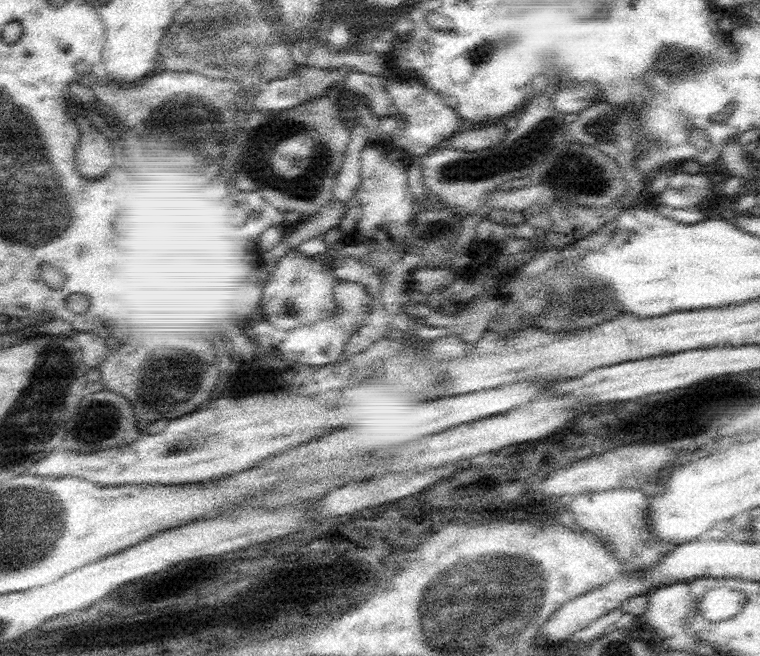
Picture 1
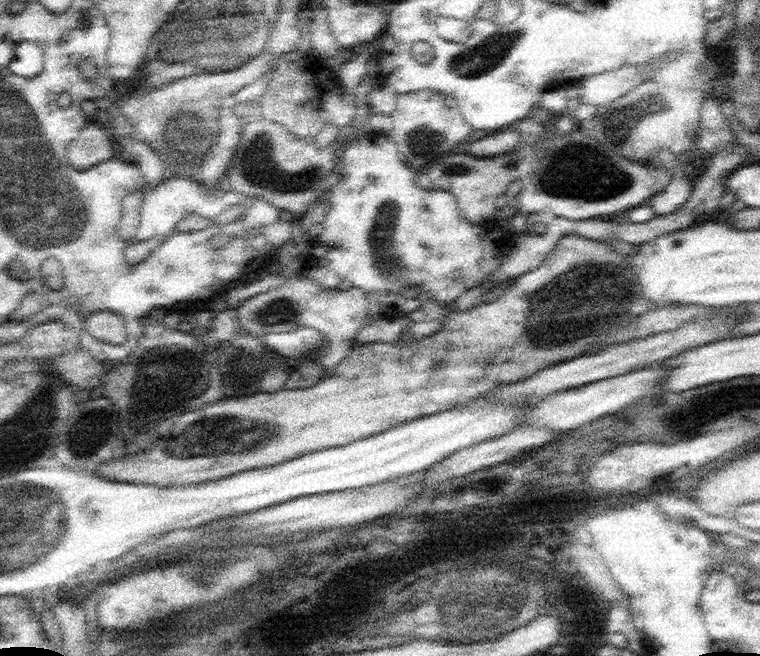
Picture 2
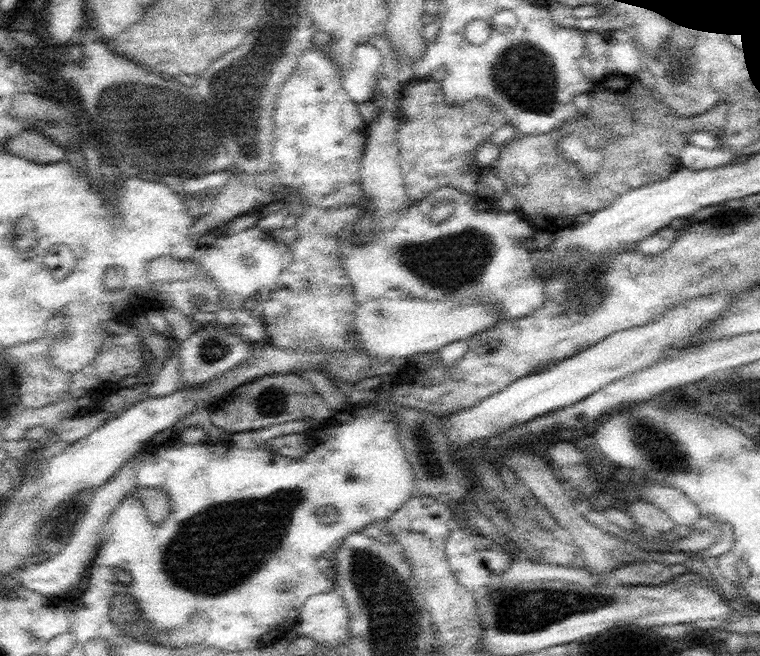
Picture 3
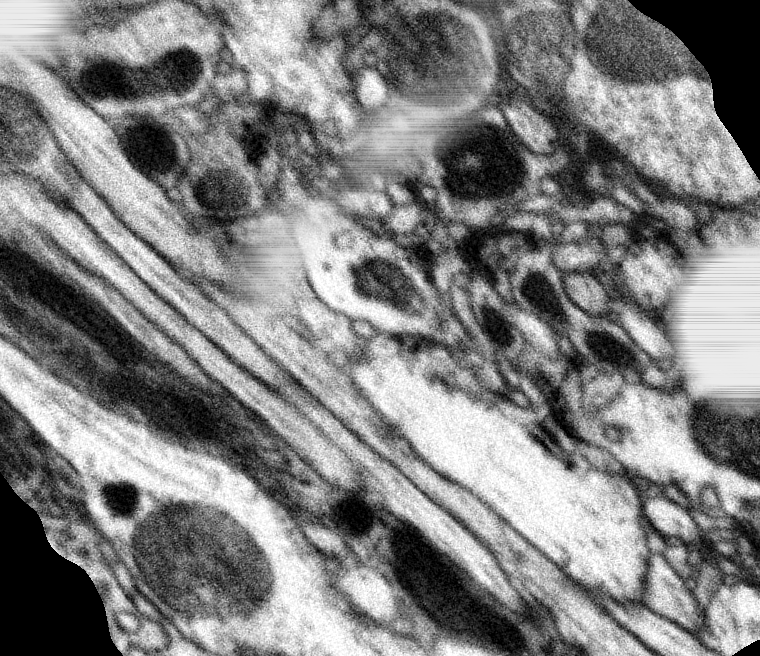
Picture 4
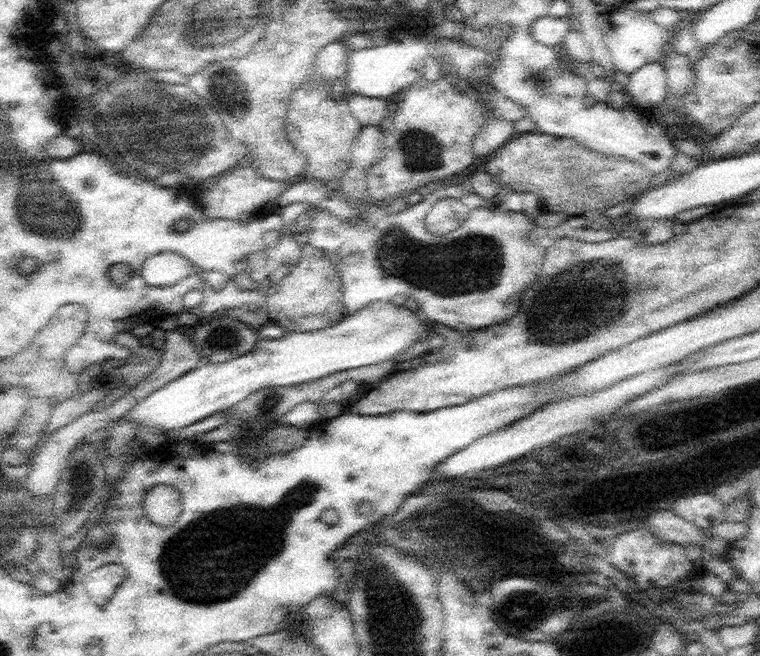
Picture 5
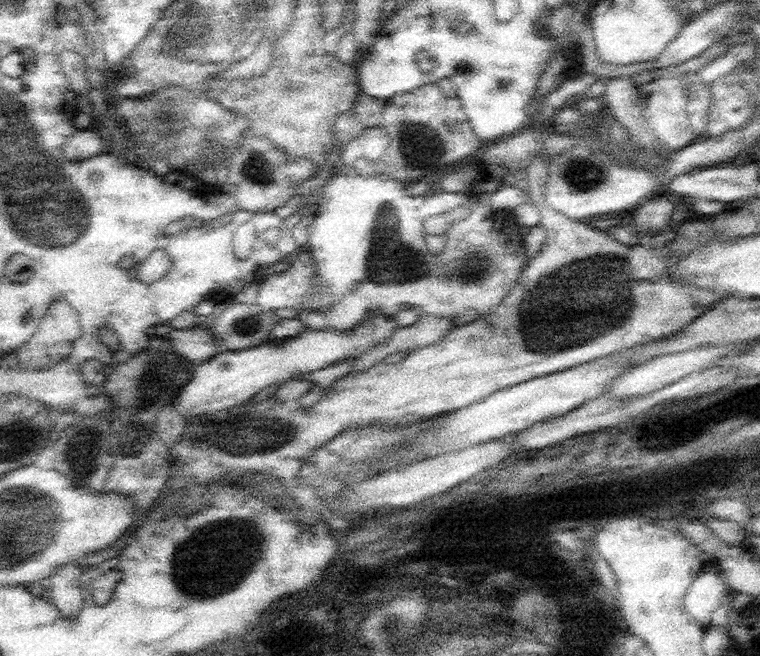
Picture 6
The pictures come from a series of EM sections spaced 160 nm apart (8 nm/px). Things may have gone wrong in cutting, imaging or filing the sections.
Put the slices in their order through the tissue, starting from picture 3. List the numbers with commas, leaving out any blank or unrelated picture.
3, 5, 6, 2, 1, 4

